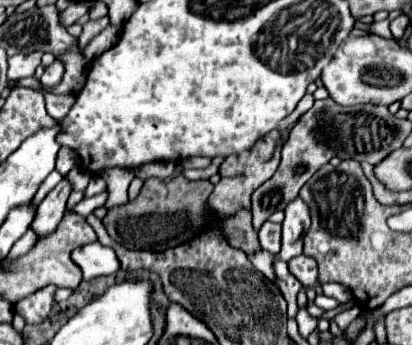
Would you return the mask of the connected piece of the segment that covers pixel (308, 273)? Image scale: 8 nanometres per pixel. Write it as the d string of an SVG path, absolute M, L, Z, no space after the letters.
M296 256L288 262L290 272L308 288L308 286L316 286L318 284L318 262L310 256Z

